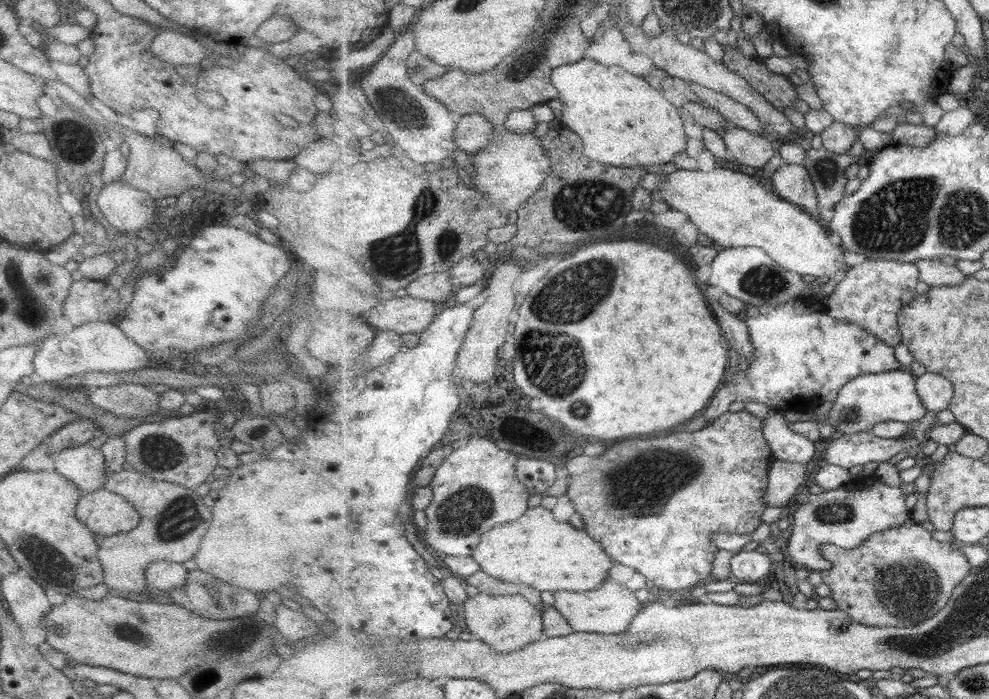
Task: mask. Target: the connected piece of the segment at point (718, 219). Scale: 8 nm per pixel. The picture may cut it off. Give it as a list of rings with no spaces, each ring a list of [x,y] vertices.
[[[721,166],[708,172],[677,169],[660,182],[658,192],[658,198],[661,198],[671,209],[687,214],[700,232],[711,238],[714,245],[720,249],[759,247],[787,270],[803,276],[809,274],[815,278],[822,276],[831,278],[843,269],[846,272],[849,270],[846,264],[842,264],[843,247],[833,245],[829,236],[830,229],[818,219],[818,216],[814,217],[798,205],[775,196],[765,186],[761,186],[755,178],[751,178],[751,175]]]

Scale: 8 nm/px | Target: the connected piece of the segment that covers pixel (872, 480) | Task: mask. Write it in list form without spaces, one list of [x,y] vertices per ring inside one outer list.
[[[875,476],[855,480],[837,490],[810,495],[808,503],[793,514],[790,557],[812,571],[831,570],[831,560],[821,554],[824,547],[855,550],[868,541],[870,535],[901,527],[911,520],[911,510],[905,500],[907,495],[901,488],[888,486]]]

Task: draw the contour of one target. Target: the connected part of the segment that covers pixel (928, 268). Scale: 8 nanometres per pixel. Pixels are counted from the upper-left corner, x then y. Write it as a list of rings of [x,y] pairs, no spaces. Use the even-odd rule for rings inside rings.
[[[938,259],[919,260],[920,280],[929,287],[963,284],[968,277],[957,265],[947,265]]]

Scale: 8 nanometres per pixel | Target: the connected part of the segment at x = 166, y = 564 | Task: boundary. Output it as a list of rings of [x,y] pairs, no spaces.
[[[156,561],[146,567],[144,578],[149,589],[173,590],[180,588],[187,580],[188,571],[182,564],[170,561]]]

